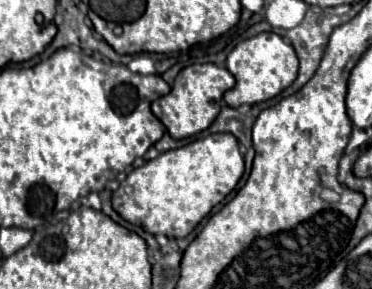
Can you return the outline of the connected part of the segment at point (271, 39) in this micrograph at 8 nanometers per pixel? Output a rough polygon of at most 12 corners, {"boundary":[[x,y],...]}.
{"boundary":[[274,32],[242,40],[226,60],[232,108],[260,104],[298,74],[290,44]]}

